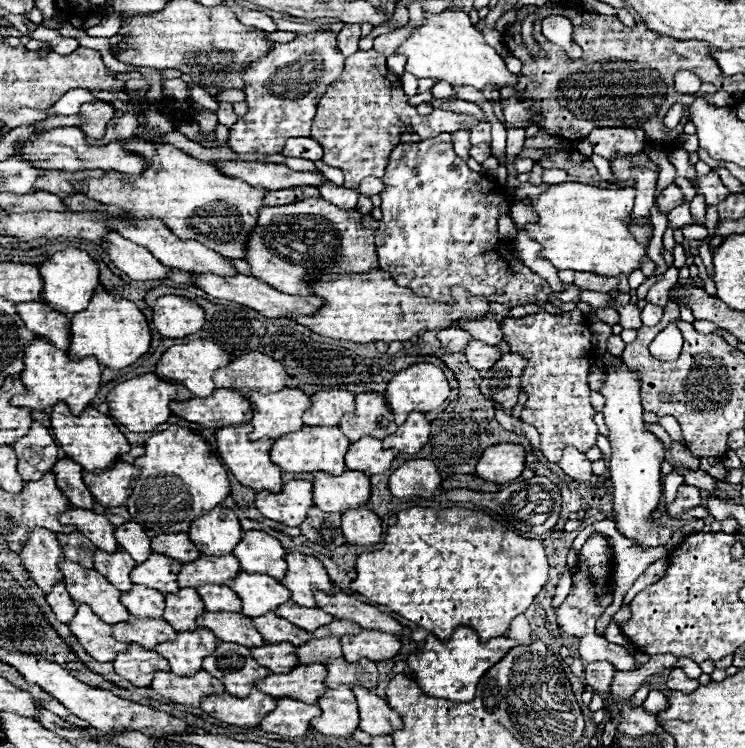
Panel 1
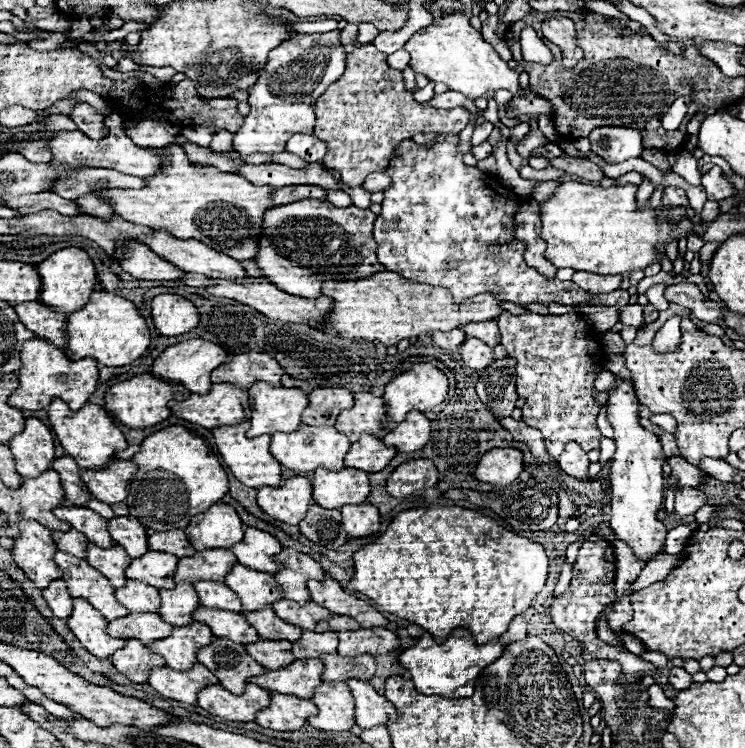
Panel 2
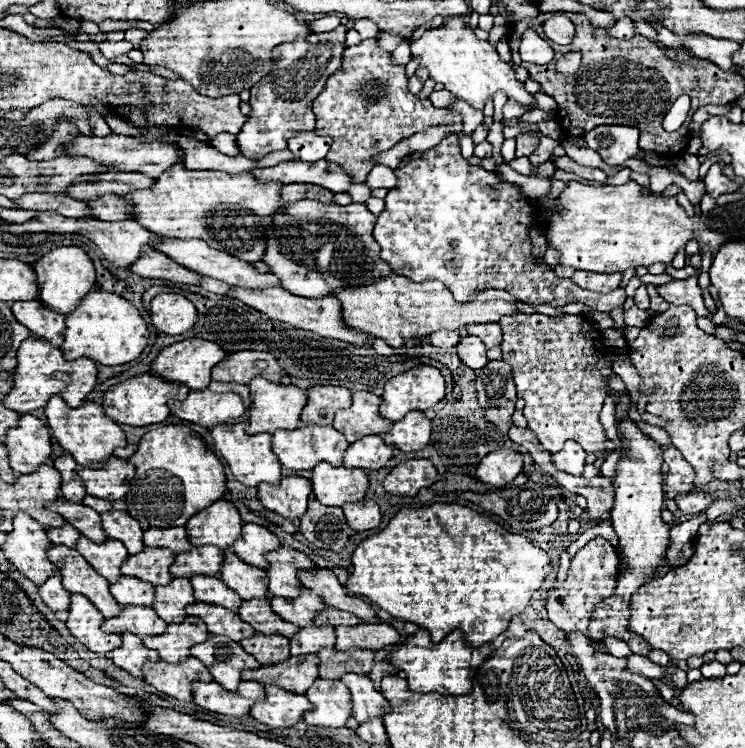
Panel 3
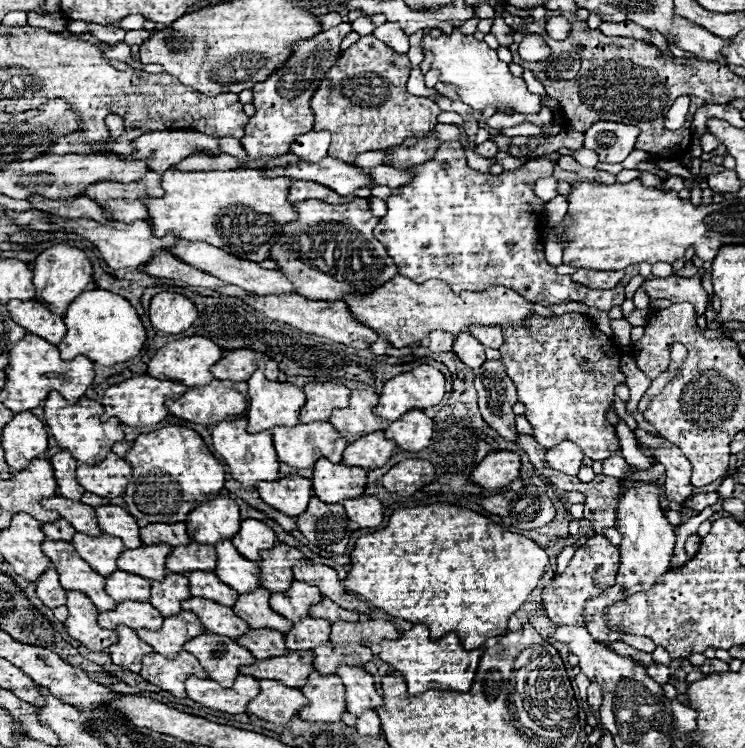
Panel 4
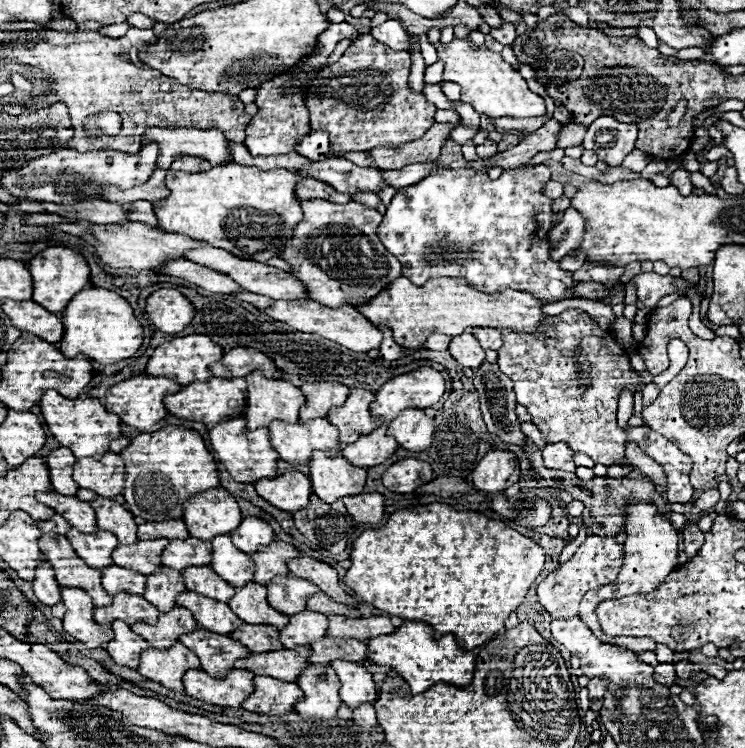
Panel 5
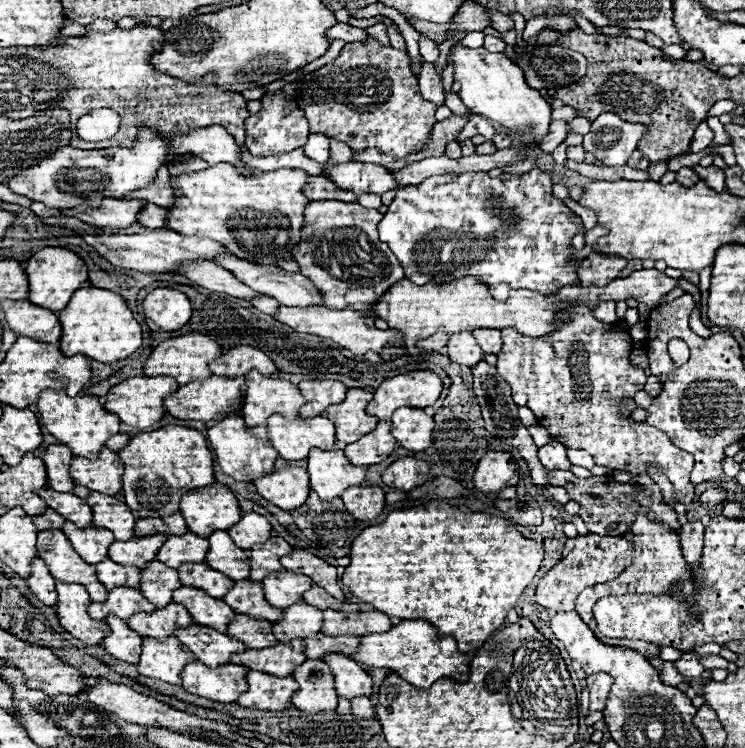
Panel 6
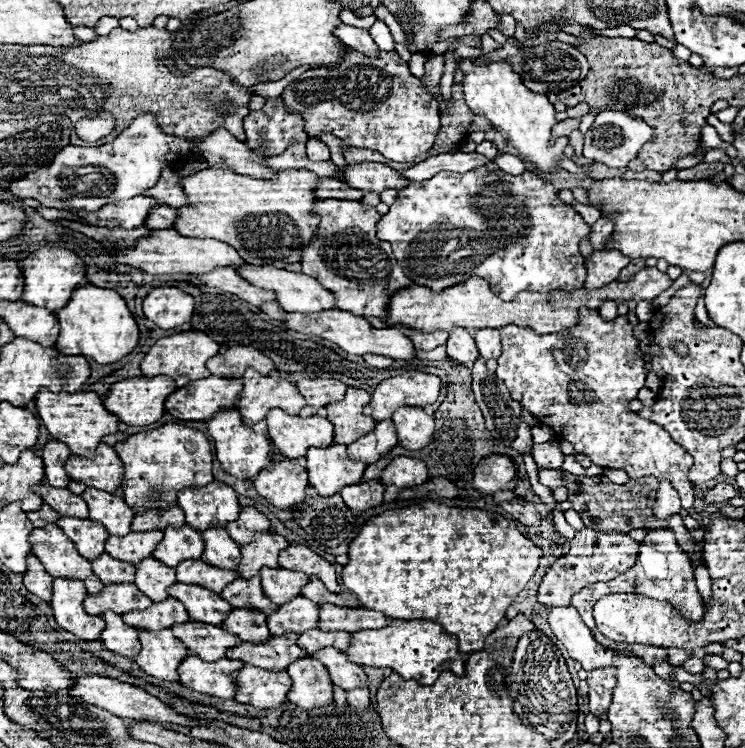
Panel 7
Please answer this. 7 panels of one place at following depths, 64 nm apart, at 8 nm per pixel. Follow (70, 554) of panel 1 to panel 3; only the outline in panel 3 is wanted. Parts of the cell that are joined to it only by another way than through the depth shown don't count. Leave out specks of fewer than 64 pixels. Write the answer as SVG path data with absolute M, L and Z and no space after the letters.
M68 524L64 528L50 528L48 530L48 538L56 546L72 546L72 548L76 548L76 542L78 542L80 536L82 534L74 526L68 526Z

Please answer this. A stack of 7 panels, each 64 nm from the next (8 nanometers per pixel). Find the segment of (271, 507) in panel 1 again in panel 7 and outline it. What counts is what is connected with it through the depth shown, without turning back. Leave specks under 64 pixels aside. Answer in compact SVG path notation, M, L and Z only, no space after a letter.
M274 462L252 478L260 496L264 496L276 508L290 508L304 500L308 488L306 468L294 462Z

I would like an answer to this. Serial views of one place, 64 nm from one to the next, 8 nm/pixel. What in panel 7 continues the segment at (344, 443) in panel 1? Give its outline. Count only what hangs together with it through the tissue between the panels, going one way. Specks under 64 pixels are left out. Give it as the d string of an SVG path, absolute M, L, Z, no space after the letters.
M270 410L266 416L268 436L286 458L304 458L310 446L332 446L334 426L322 416L290 416L284 410Z

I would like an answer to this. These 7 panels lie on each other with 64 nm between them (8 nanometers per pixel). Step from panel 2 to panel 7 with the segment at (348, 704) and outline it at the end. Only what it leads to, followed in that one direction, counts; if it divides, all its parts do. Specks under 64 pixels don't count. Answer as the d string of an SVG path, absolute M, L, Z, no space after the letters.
M302 658L288 666L288 674L292 678L292 690L288 692L288 700L300 708L312 710L334 702L332 696L332 680L328 678L328 670L316 662L316 658Z

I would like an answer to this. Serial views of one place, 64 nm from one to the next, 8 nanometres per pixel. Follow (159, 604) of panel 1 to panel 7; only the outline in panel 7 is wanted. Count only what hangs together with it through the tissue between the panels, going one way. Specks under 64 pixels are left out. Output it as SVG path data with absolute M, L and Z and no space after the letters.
M102 554L96 560L92 560L92 570L104 584L108 584L108 582L134 582L134 574L136 574L136 568L132 564L114 560L108 554Z

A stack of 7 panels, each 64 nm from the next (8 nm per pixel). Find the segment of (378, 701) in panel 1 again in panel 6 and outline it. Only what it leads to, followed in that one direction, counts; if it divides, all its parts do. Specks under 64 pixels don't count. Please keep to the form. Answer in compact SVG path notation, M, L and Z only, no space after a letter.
M328 654L324 662L332 668L336 678L336 690L346 700L356 696L372 696L372 678L370 674L352 658L340 654Z

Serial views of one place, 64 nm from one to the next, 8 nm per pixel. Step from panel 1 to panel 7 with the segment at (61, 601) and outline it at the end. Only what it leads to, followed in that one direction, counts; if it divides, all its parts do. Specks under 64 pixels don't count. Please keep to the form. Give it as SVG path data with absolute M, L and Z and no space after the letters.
M32 554L28 558L28 572L24 574L24 584L40 600L44 602L52 600L52 576L44 570L42 562Z

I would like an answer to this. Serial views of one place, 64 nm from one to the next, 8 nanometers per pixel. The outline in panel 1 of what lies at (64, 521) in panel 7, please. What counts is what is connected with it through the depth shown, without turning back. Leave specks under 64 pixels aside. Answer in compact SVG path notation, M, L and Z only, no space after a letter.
M96 550L94 554L94 570L98 570L104 578L108 578L110 584L114 584L120 592L130 590L134 584L130 580L130 572L134 570L136 562L128 552L116 552L106 554L102 550Z

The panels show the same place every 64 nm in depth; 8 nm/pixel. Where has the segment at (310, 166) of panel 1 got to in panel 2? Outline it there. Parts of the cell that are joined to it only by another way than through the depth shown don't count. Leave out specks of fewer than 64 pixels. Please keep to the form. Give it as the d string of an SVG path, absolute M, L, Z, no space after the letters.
M286 151L273 154L270 162L284 164L295 169L301 169L308 165L308 162L301 159L299 156Z

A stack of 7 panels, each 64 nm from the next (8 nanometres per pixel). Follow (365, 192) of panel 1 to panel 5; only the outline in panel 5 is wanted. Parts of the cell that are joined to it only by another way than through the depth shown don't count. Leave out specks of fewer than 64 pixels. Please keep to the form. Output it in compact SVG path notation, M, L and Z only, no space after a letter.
M420 162L420 164L400 168L400 170L382 170L382 178L384 182L388 182L388 186L404 188L404 186L412 186L420 182L420 178L424 178L432 170L436 170L434 162Z

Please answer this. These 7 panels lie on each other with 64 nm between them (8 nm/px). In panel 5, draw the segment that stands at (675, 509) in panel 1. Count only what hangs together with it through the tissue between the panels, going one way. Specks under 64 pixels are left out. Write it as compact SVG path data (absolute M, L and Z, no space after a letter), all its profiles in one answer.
M706 490L706 492L702 492L696 500L692 500L692 504L698 506L700 510L706 510L706 508L716 506L718 498L720 498L720 492L718 492L718 490Z

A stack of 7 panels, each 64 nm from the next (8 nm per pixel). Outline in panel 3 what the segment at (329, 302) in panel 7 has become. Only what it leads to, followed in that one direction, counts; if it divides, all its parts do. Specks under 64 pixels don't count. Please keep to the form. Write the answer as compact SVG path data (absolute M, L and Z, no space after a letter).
M162 238L160 242L156 242L156 246L152 246L154 250L166 254L168 258L172 258L176 264L198 272L200 276L210 276L216 280L222 280L226 284L232 286L244 286L244 288L264 288L264 286L280 286L280 280L274 274L258 274L248 262L240 262L238 258L232 258L220 250L210 248L204 240L178 240L178 238Z

